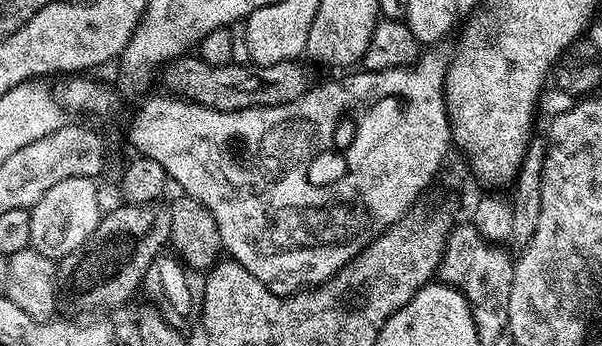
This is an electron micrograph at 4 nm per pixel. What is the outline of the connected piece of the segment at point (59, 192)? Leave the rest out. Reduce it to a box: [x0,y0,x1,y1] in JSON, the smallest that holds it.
[29,178,101,261]

